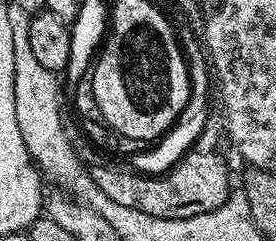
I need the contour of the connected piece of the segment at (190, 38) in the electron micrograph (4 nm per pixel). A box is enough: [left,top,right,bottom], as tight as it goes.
[131,26,211,175]

